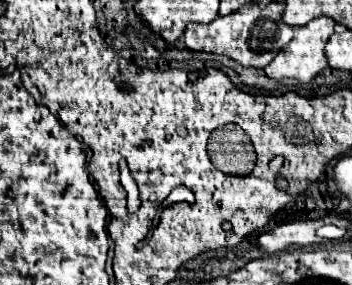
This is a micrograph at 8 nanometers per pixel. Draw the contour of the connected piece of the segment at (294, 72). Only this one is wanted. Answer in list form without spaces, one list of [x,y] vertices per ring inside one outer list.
[[[319,16],[315,20],[311,20],[309,24],[305,26],[297,26],[295,28],[295,36],[293,40],[279,50],[279,54],[271,60],[271,64],[267,64],[265,74],[269,78],[275,78],[275,80],[283,80],[283,78],[293,78],[293,80],[299,80],[301,84],[313,80],[321,70],[325,70],[329,66],[327,62],[327,56],[325,56],[325,44],[329,40],[329,36],[335,32],[335,20],[329,18],[329,16]]]

